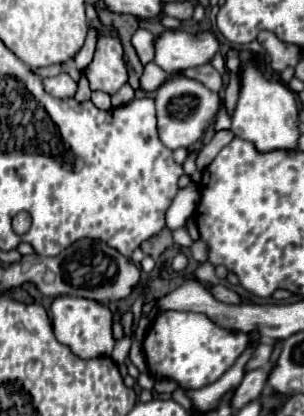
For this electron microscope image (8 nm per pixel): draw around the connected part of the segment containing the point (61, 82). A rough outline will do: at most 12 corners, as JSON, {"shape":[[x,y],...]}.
{"shape":[[67,74],[45,78],[47,94],[73,98],[77,82]]}

